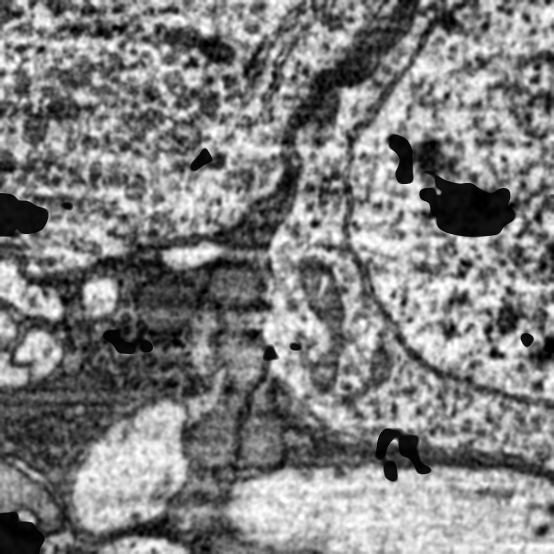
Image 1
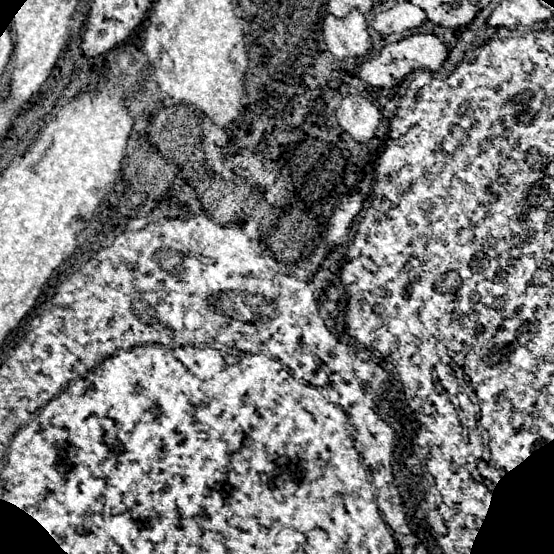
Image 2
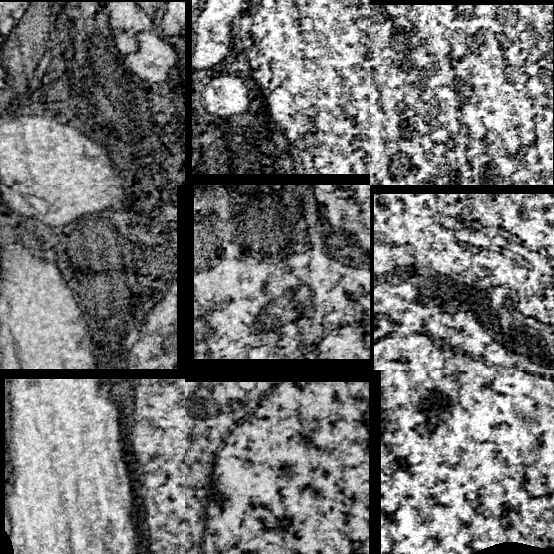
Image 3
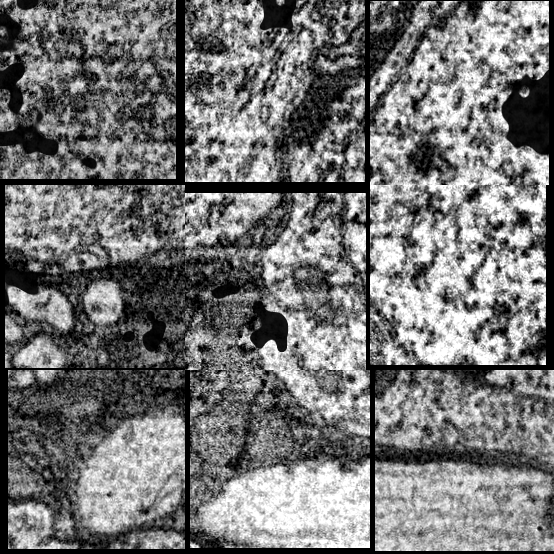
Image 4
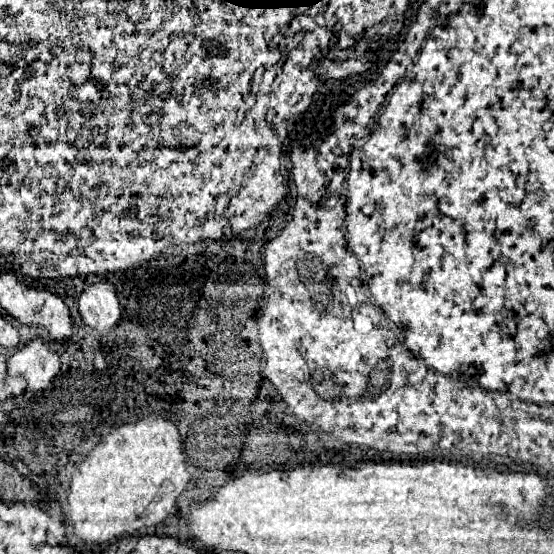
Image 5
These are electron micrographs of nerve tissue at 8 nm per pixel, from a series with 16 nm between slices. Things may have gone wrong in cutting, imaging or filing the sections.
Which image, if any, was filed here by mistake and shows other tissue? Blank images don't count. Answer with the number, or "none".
none

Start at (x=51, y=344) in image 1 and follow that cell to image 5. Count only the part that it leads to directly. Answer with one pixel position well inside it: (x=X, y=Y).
(x=39, y=364)

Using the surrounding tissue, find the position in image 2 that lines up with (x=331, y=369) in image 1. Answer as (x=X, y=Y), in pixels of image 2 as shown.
(x=171, y=270)

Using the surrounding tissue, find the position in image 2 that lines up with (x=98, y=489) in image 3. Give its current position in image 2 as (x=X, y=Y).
(x=4, y=291)

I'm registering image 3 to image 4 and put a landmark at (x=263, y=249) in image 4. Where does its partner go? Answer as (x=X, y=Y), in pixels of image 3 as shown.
(x=319, y=249)

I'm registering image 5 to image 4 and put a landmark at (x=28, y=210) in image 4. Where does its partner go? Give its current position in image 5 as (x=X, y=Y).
(x=24, y=212)

